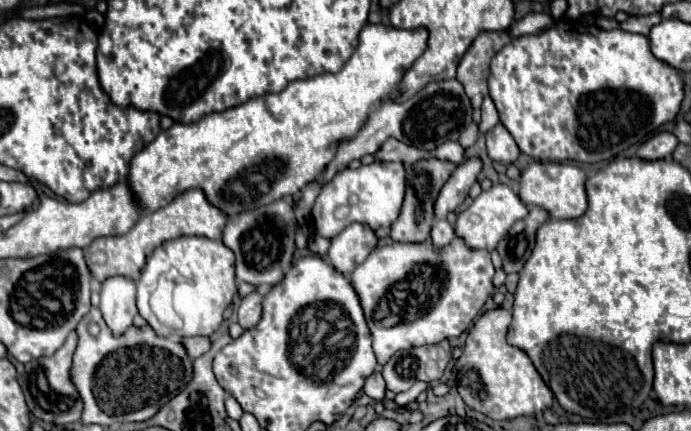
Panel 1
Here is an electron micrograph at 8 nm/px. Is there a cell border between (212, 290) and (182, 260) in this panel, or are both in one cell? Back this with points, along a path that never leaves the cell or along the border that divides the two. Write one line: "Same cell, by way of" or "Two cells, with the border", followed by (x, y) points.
Same cell, by way of (192, 262)

